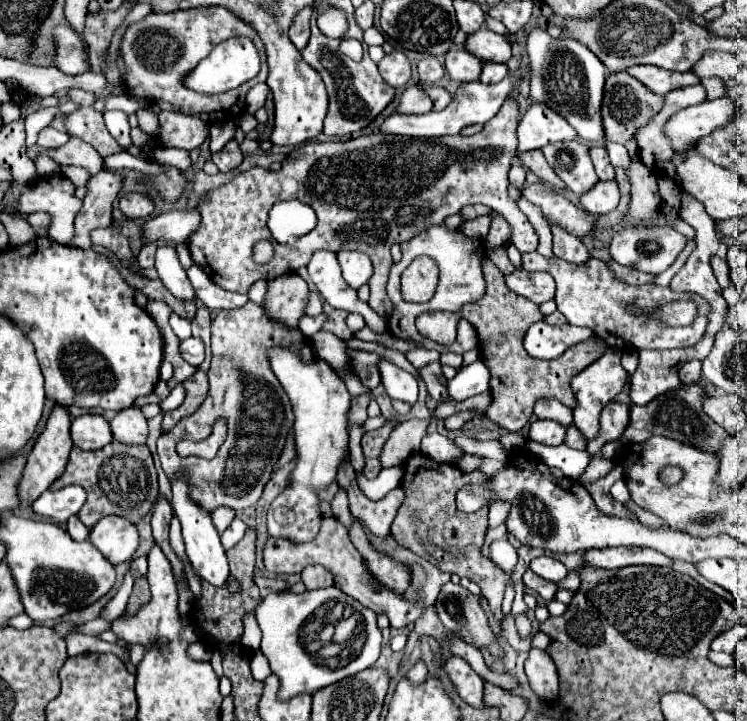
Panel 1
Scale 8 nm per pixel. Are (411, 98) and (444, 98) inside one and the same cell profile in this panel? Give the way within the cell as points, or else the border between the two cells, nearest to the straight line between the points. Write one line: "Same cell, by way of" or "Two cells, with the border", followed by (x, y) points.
Two cells, with the border (421, 87), (431, 97), (432, 111)

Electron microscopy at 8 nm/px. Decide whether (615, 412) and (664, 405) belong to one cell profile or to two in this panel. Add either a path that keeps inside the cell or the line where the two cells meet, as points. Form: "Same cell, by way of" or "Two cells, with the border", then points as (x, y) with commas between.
Two cells, with the border (621, 441), (621, 438), (623, 437), (623, 434), (625, 433), (627, 426), (629, 426), (630, 407)

